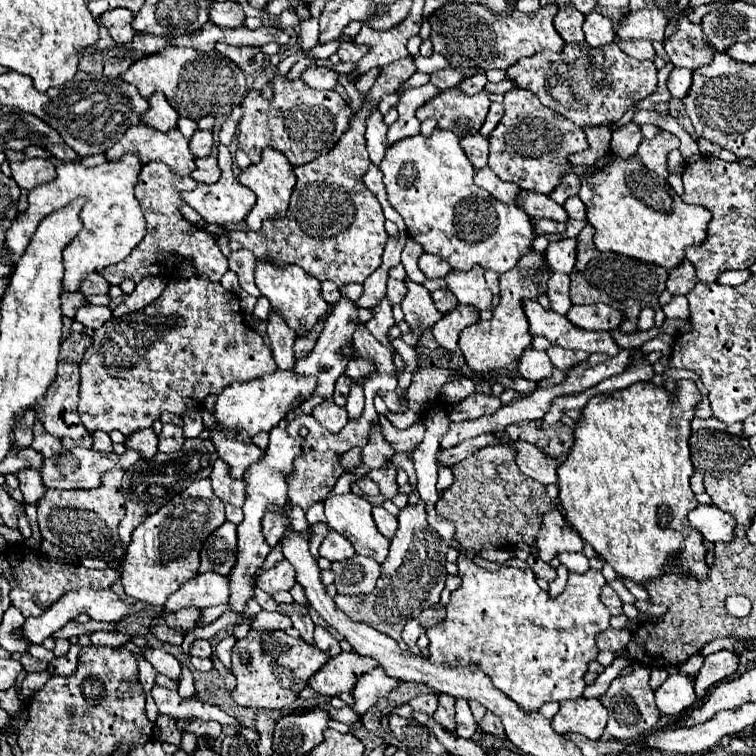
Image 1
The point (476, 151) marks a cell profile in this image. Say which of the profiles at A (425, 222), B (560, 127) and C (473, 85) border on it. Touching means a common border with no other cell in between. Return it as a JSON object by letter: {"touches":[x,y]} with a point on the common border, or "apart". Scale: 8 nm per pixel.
{"A":{"touches":[465,154]},"B":{"touches":[488,150]},"C":"apart"}

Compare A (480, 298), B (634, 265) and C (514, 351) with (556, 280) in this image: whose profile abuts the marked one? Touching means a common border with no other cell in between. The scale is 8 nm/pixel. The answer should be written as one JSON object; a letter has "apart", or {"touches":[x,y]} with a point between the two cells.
{"A":"apart","B":{"touches":[569,289]},"C":{"touches":[547,283]}}

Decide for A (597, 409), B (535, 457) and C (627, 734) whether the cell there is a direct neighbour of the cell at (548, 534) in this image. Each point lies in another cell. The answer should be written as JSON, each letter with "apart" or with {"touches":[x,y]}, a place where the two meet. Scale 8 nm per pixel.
{"A":{"touches":[568,524]},"B":"apart","C":"apart"}

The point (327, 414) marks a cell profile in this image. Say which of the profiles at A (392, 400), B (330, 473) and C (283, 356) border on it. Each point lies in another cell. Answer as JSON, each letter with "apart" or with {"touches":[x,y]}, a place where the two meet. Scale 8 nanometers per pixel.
{"A":"apart","B":{"touches":[326,428]},"C":"apart"}

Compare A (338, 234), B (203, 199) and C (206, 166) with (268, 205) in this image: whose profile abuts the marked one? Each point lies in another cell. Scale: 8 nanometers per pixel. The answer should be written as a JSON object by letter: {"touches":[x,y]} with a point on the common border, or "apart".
{"A":{"touches":[287,207]},"B":{"touches":[251,190]},"C":"apart"}

